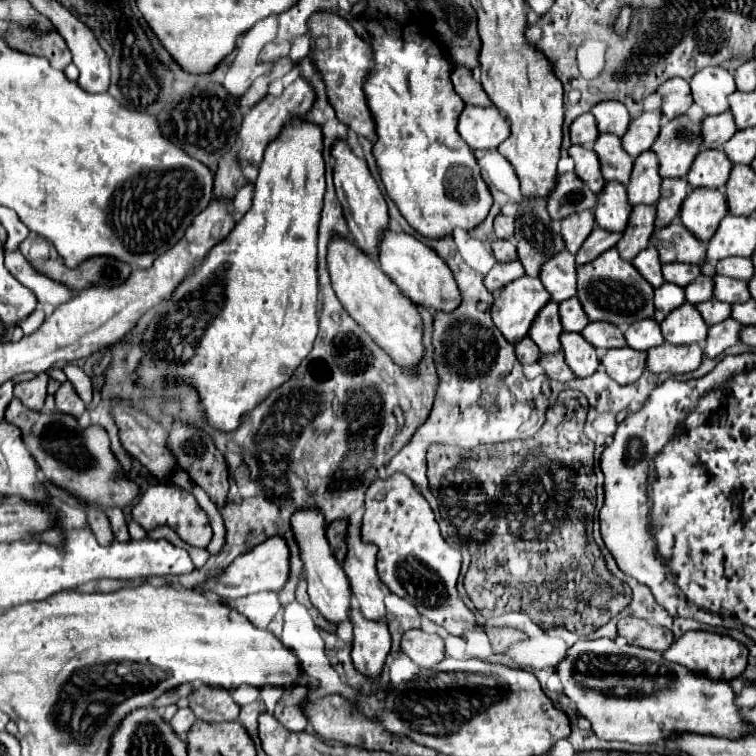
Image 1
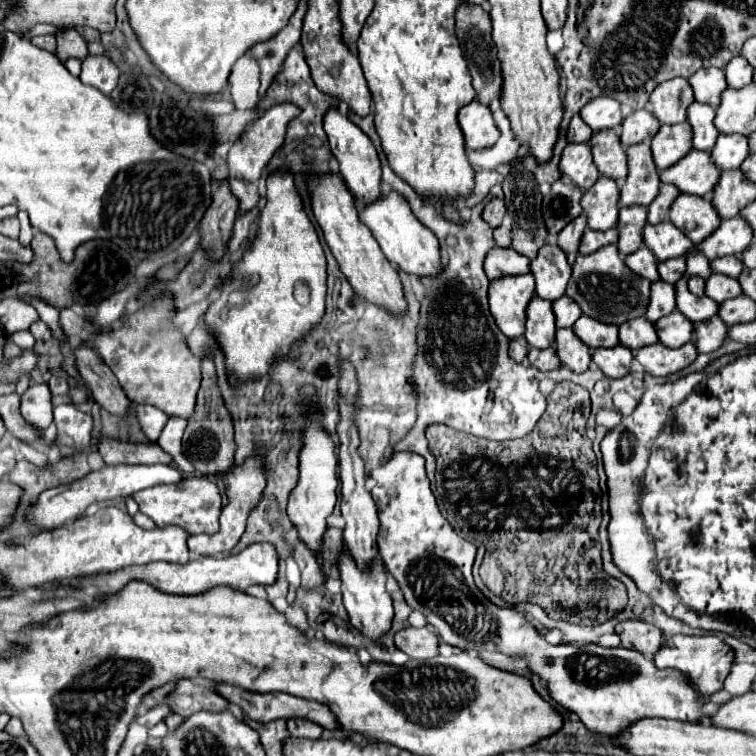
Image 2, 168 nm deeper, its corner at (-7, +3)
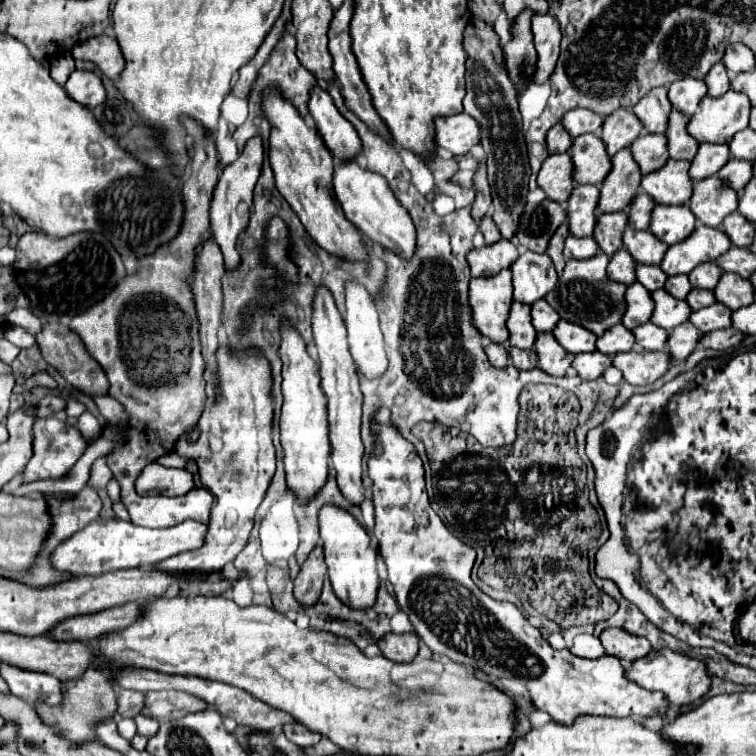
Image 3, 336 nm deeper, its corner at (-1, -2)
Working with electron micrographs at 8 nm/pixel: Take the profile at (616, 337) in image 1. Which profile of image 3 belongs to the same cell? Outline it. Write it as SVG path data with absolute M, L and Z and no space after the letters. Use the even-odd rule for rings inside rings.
M560 320L554 330L552 330L554 338L558 340L558 344L570 352L570 354L578 354L578 352L594 352L594 344L596 344L596 336L592 332L586 332L586 328L578 326L578 324L570 324L566 320Z

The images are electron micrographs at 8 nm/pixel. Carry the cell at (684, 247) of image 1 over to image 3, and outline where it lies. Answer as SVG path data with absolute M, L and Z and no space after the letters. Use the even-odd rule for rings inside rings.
M634 228L624 230L622 244L638 264L658 264L662 262L662 256L668 250L666 244L658 244L658 240L654 240L654 236L650 236L648 230Z

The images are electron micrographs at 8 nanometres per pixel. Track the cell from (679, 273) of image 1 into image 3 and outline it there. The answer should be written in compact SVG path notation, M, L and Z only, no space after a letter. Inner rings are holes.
M638 264L638 266L636 266L636 280L638 280L648 292L654 292L654 290L658 290L658 288L664 288L666 274L662 272L660 266L644 266L644 264Z

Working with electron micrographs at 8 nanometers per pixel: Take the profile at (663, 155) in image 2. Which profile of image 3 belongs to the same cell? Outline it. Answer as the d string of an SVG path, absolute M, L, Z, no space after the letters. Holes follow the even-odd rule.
M640 134L632 144L630 144L630 152L636 160L636 164L640 166L642 176L646 176L646 172L654 172L654 168L660 168L668 156L666 156L666 136L662 134Z

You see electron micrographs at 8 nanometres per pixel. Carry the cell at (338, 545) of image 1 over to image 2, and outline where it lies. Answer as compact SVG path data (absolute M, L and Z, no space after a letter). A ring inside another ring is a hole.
M330 527L324 535L324 547L322 547L322 565L326 577L338 577L338 557L344 553L344 539L342 529Z

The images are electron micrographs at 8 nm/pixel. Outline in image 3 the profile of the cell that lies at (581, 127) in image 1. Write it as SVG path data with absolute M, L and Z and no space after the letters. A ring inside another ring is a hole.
M556 124L554 128L548 130L546 136L546 146L548 146L548 154L560 154L560 152L568 152L570 150L570 136L568 132L562 128L562 124Z

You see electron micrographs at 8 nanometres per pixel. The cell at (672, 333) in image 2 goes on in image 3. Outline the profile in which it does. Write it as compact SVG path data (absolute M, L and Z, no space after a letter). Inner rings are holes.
M646 322L638 328L632 330L634 338L636 338L636 346L642 350L664 350L666 348L666 330Z

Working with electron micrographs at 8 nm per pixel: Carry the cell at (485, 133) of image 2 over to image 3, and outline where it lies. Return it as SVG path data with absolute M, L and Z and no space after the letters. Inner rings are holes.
M466 112L454 116L438 116L434 118L434 128L434 142L438 144L438 148L444 148L454 156L466 154L474 144L480 142L478 122Z

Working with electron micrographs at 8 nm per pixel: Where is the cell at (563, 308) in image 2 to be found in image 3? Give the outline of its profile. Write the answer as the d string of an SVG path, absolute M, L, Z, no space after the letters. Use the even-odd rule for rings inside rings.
M536 300L532 304L532 326L538 332L546 332L552 330L554 324L560 320L560 316L556 316L558 312L554 312L554 308L550 308L550 304L546 304L546 300Z

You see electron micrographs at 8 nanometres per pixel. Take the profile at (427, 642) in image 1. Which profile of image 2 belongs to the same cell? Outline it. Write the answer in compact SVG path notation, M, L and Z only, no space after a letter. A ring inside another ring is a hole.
M406 627L396 633L394 643L400 651L404 651L412 659L432 659L438 655L438 635L430 631L428 627L416 629L416 627Z

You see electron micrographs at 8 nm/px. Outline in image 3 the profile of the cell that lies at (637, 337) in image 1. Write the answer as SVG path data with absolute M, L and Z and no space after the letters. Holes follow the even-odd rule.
M616 324L614 328L610 328L610 332L604 332L604 336L596 340L596 350L608 356L614 356L630 348L634 348L634 336L628 328L622 328L622 324Z

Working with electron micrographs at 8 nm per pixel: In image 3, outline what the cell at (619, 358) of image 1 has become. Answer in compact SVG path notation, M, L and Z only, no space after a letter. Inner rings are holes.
M582 352L576 354L572 360L572 368L578 372L578 376L582 380L596 380L602 376L604 368L608 368L612 364L612 358L606 354L596 352Z

